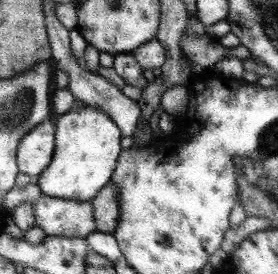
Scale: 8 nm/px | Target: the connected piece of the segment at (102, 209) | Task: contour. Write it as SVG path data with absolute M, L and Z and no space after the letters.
M110 182L90 200L99 232L113 234L118 215L117 199L116 186Z

